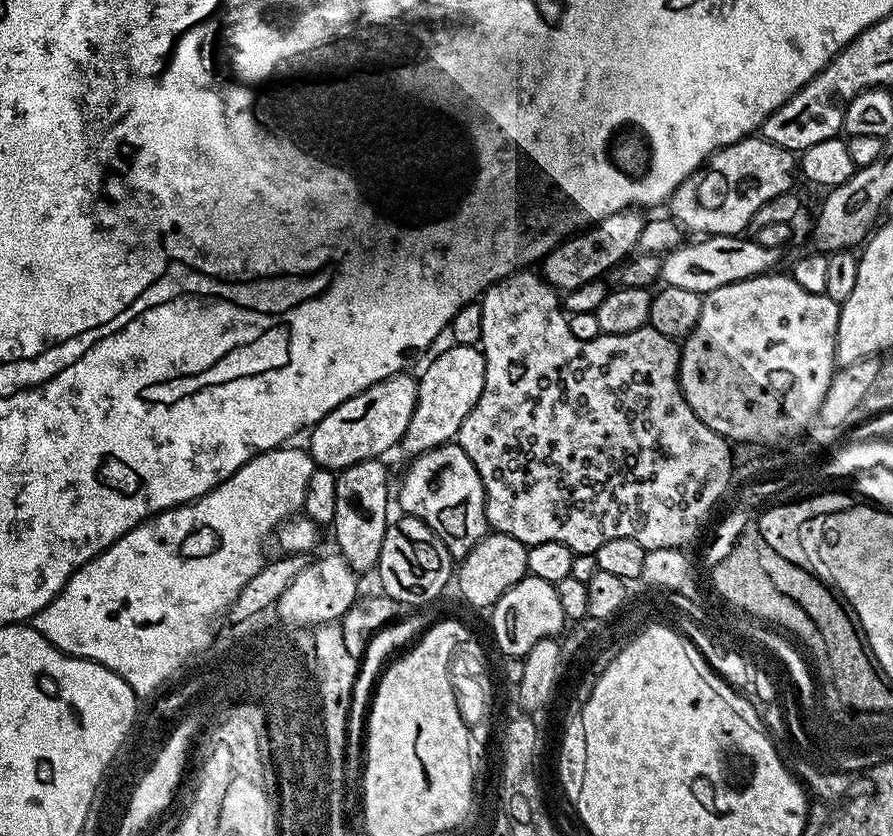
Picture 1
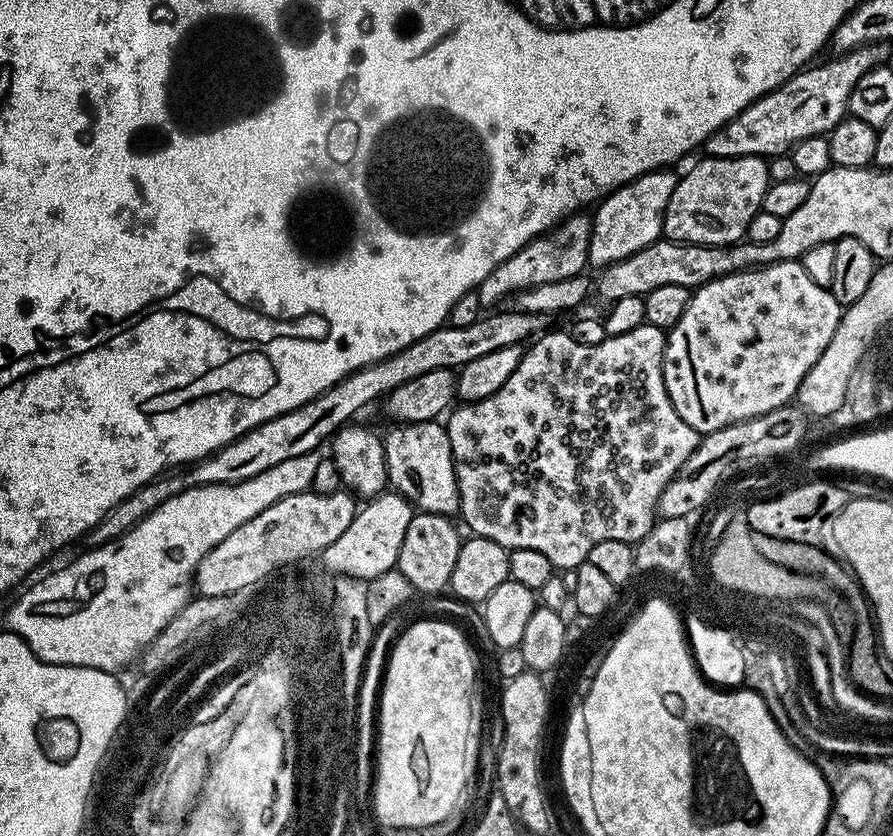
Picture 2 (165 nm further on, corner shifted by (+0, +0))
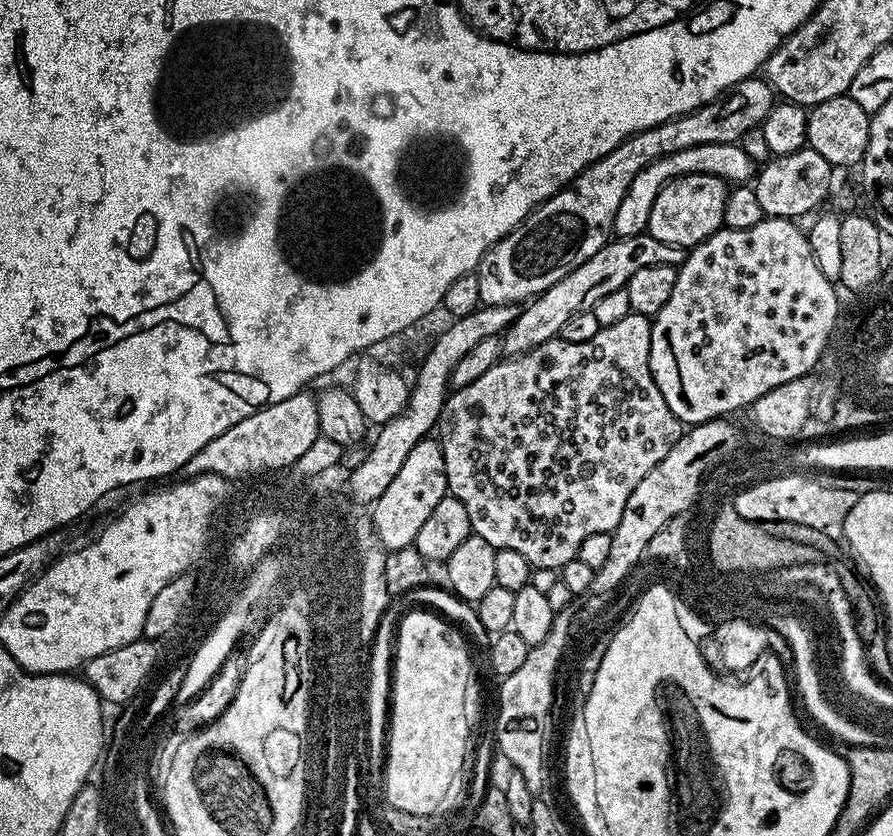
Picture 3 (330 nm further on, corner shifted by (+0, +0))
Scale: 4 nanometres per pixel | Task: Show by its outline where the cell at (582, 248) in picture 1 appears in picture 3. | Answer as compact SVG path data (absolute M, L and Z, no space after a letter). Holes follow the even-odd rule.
M739 143L692 146L690 150L678 150L674 154L664 156L645 166L636 175L634 182L630 182L630 190L626 190L626 198L622 198L621 204L618 205L618 214L614 214L613 233L616 236L645 235L648 230L650 206L654 206L654 198L658 198L664 184L669 180L677 180L680 176L717 176L725 182L740 186L753 179L754 163Z

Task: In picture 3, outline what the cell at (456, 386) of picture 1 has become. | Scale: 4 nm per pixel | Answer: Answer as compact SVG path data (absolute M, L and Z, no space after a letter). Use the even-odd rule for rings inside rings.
M650 235L616 236L598 250L598 254L590 254L582 266L578 266L566 278L554 282L554 286L543 289L540 295L529 299L521 307L520 317L512 323L502 340L502 352L505 357L523 356L525 352L534 350L545 344L547 340L559 337L562 326L574 314L587 312L598 302L598 298L606 298L614 290L622 290L630 282L632 275L642 266L658 266L659 264L684 263L685 249L670 246L666 242L658 242L658 238Z

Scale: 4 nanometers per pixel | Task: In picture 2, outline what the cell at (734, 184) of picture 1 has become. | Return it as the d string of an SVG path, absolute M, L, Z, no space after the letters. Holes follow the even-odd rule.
M763 156L700 158L676 181L676 189L666 206L663 235L677 244L727 246L743 241L748 234L750 218L764 207L764 195L770 183L768 163Z

